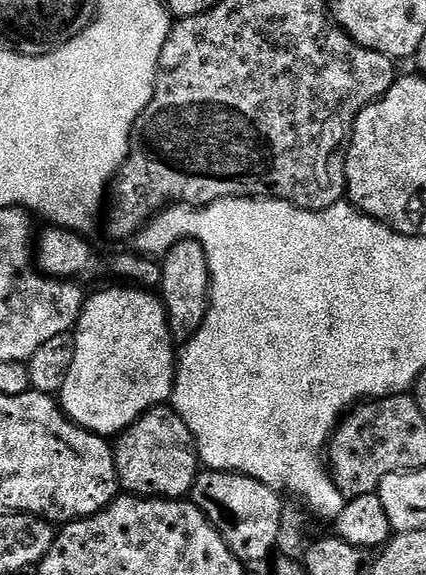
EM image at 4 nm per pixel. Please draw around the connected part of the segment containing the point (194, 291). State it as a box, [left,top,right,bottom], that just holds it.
[159,240,211,346]

